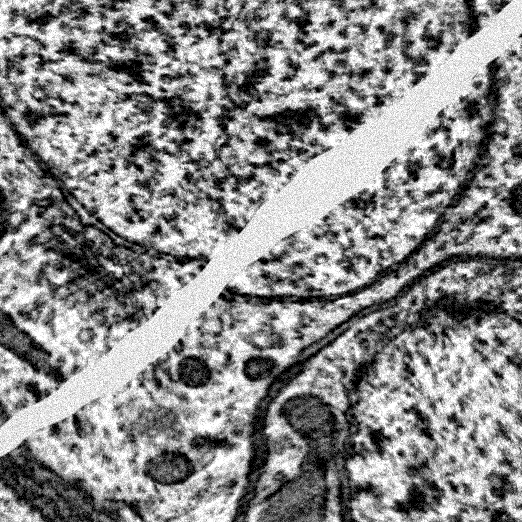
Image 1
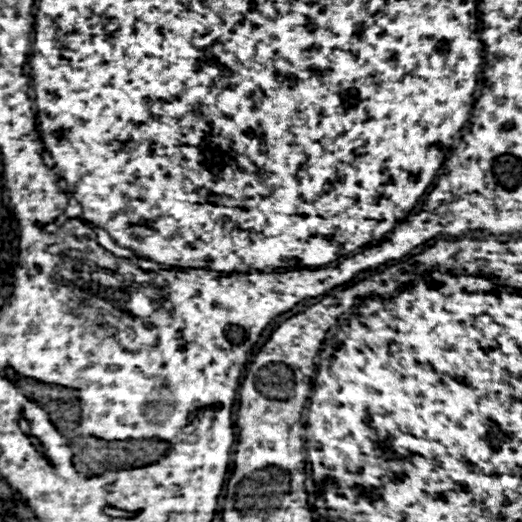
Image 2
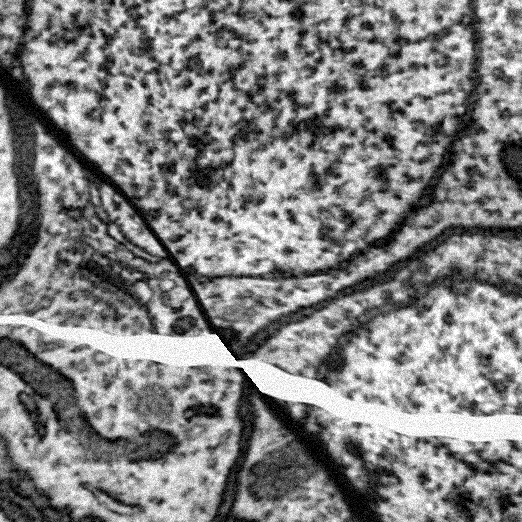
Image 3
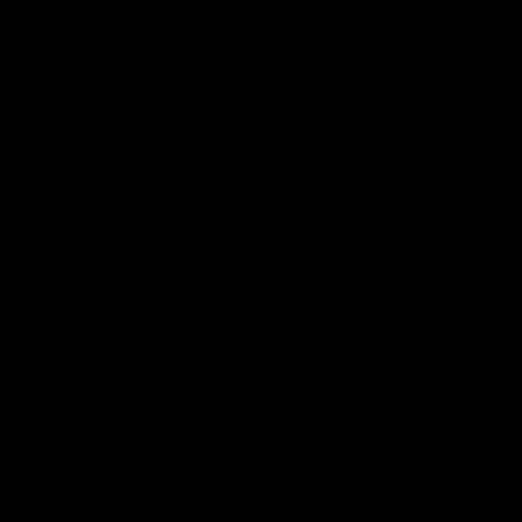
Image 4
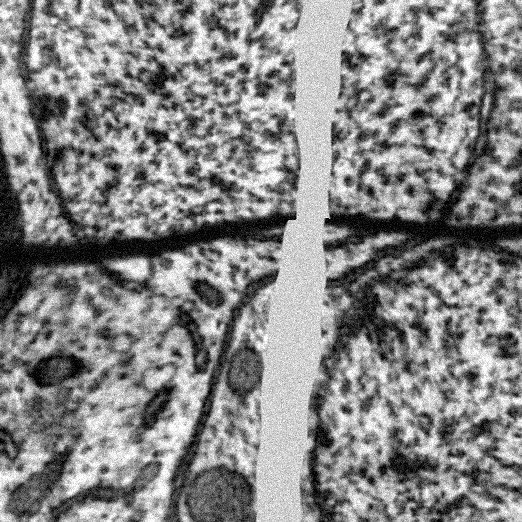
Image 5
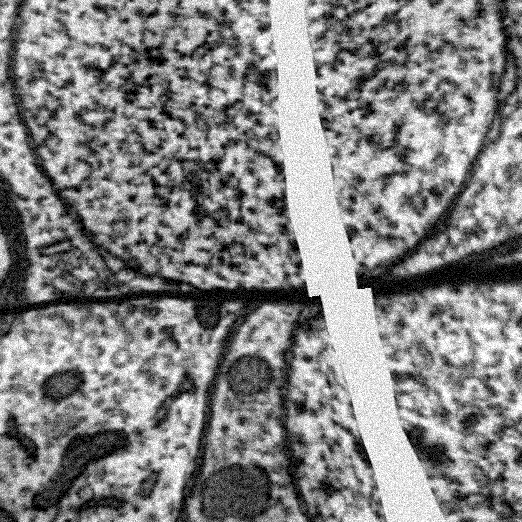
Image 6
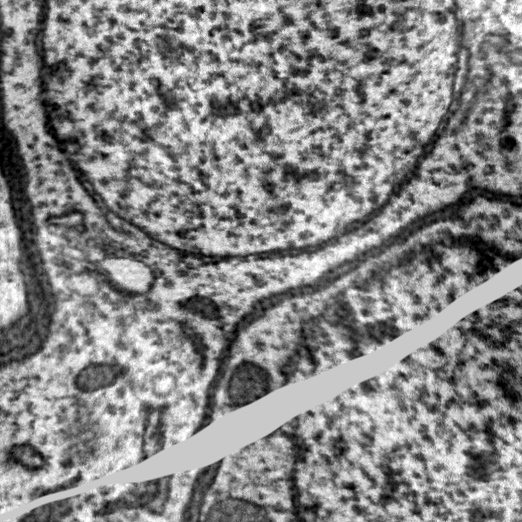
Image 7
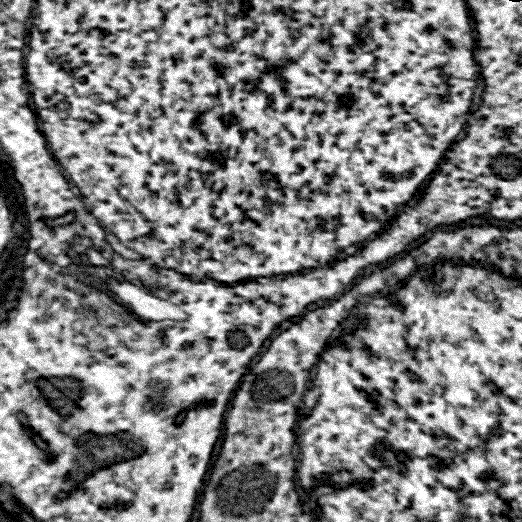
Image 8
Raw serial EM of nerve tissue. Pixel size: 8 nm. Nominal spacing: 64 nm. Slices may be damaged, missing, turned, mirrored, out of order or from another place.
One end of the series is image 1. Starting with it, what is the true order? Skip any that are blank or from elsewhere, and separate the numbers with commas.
1, 3, 2, 8, 6, 5, 7

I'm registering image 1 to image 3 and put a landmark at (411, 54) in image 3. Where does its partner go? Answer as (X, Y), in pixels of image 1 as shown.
(403, 54)

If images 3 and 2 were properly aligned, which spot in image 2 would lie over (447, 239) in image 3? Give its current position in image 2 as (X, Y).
(435, 245)

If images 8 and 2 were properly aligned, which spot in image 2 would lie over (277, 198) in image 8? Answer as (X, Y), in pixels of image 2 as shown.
(279, 196)

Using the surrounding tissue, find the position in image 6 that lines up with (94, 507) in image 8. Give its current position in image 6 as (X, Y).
(83, 506)

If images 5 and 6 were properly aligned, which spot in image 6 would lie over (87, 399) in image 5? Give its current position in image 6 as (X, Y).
(100, 408)

